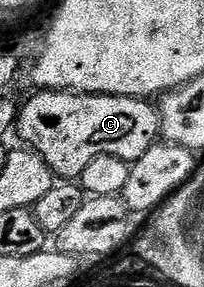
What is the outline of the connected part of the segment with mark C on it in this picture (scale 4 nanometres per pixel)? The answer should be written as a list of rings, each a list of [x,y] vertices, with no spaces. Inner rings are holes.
[[[49,89],[36,94],[22,102],[17,134],[26,148],[41,155],[56,178],[78,179],[86,165],[102,153],[134,163],[160,140],[159,110],[150,100],[65,89]]]

